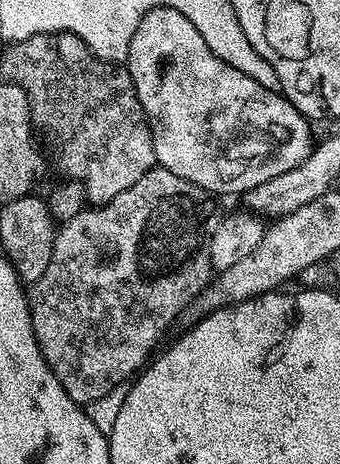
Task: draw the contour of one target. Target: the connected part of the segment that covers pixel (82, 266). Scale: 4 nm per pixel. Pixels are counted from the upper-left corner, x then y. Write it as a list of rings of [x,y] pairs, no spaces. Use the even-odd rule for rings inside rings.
[[[156,168],[145,172],[133,188],[117,192],[113,200],[84,208],[56,229],[49,268],[41,280],[30,283],[29,301],[41,356],[74,402],[101,400],[113,388],[134,379],[156,353],[159,337],[174,324],[175,317],[207,289],[213,278],[209,244],[221,217],[215,202],[197,184]],[[103,249],[111,250],[108,258],[103,258]]]

